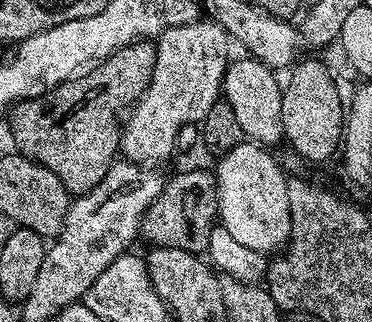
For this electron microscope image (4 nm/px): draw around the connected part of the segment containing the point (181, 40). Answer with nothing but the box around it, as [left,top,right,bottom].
[120,21,232,165]

